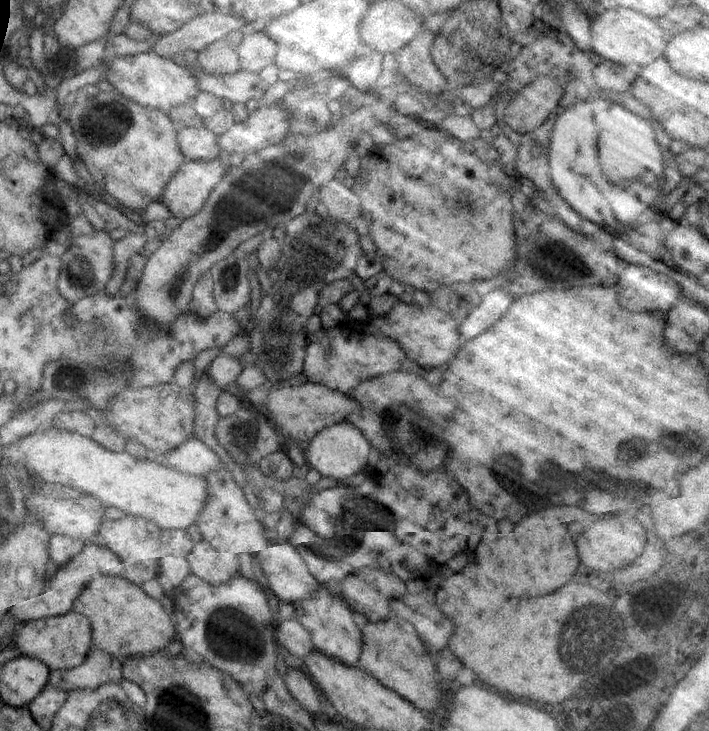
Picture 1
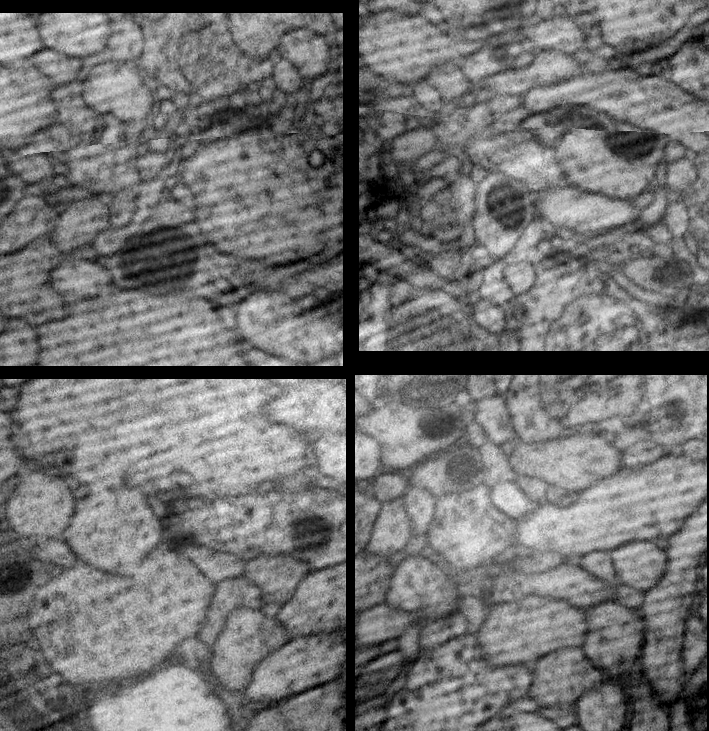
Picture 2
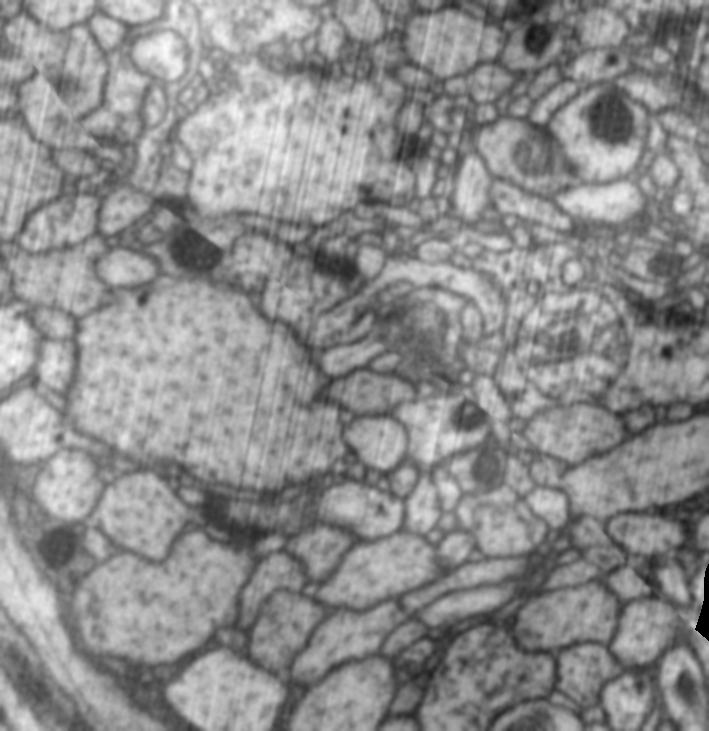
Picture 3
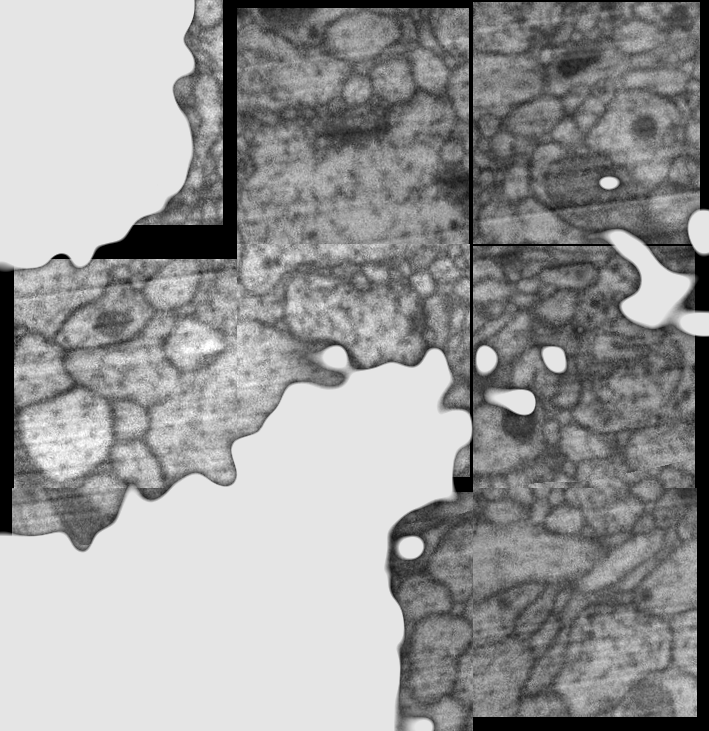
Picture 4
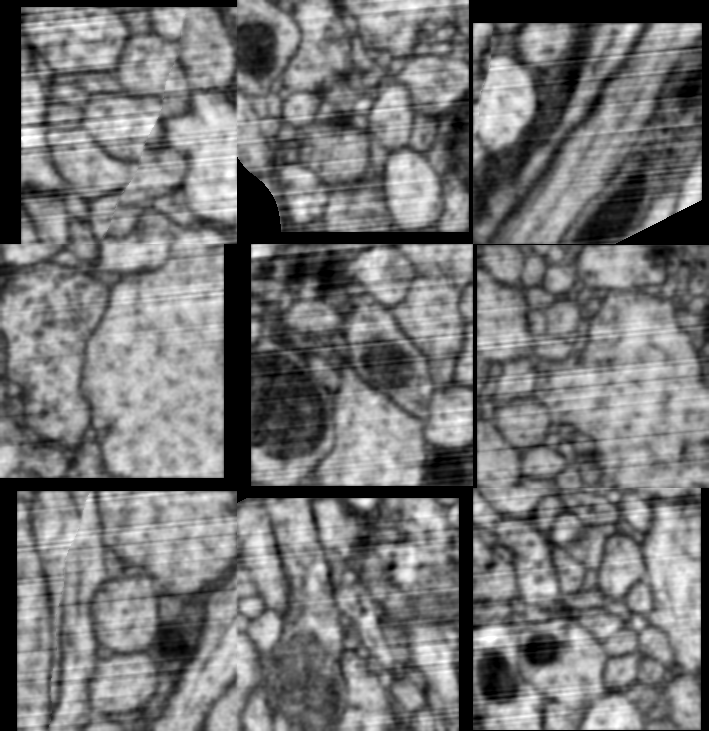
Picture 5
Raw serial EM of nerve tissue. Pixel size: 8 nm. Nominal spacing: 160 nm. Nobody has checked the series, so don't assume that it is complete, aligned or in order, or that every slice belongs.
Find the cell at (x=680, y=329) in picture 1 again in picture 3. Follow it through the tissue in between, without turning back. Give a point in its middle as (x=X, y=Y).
(x=56, y=371)

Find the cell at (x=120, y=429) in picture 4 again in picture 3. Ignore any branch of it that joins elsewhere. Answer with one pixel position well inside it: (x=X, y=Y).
(x=54, y=324)

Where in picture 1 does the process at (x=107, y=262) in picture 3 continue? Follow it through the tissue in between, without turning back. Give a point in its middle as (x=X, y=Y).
(x=639, y=288)

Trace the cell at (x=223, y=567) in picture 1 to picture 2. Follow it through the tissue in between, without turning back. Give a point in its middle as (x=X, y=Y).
(x=467, y=528)

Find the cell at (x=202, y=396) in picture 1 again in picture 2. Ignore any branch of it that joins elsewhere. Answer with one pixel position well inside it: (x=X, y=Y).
(x=497, y=469)

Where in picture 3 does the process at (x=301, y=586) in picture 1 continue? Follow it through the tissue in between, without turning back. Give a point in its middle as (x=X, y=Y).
(x=421, y=513)

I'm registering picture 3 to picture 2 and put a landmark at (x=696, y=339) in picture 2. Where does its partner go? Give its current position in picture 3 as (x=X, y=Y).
(x=671, y=330)

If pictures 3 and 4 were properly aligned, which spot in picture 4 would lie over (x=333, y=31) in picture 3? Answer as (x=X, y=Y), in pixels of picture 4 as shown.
(x=356, y=94)

